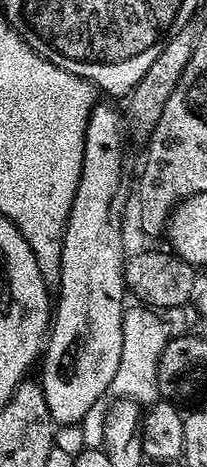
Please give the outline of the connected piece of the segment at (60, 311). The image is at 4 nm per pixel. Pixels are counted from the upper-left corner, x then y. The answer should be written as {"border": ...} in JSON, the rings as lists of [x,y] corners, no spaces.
{"border":[[[103,102],[96,103],[91,117],[89,118],[89,126],[85,132],[85,150],[83,151],[83,165],[81,166],[81,178],[77,182],[77,194],[73,198],[73,206],[69,210],[69,218],[67,225],[63,231],[63,245],[61,246],[61,270],[59,271],[59,283],[57,285],[57,303],[53,308],[53,319],[49,325],[49,335],[45,341],[45,351],[41,356],[41,368],[43,364],[43,376],[41,375],[41,383],[43,385],[43,393],[45,394],[45,402],[49,406],[49,414],[56,425],[63,424],[78,425],[85,418],[85,414],[89,414],[89,410],[93,405],[100,403],[108,395],[111,383],[113,382],[113,374],[117,374],[117,362],[121,362],[121,322],[123,321],[123,309],[125,301],[123,301],[123,292],[125,293],[125,281],[123,278],[123,270],[125,267],[125,255],[123,256],[123,132],[125,136],[125,120],[115,108]]]}

